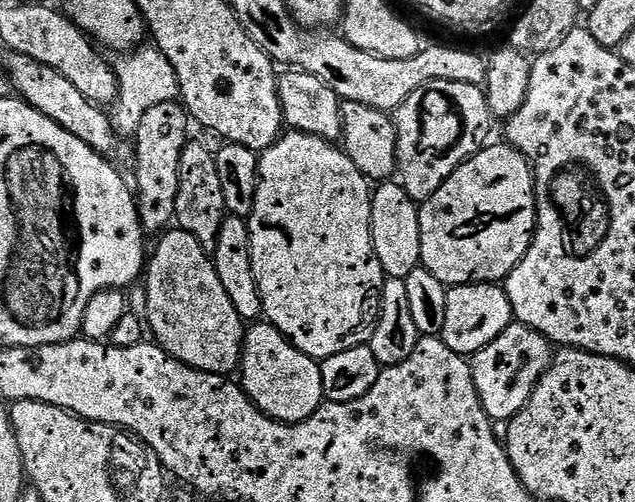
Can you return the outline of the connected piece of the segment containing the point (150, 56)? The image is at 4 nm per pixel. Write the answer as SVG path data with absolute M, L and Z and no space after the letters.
M142 44L136 50L122 53L118 58L121 59L116 59L115 69L119 92L111 107L111 117L117 135L123 140L133 140L137 137L139 120L143 120L143 115L158 104L178 101L181 89L175 68L171 68L171 60L167 60L167 56L156 45Z

